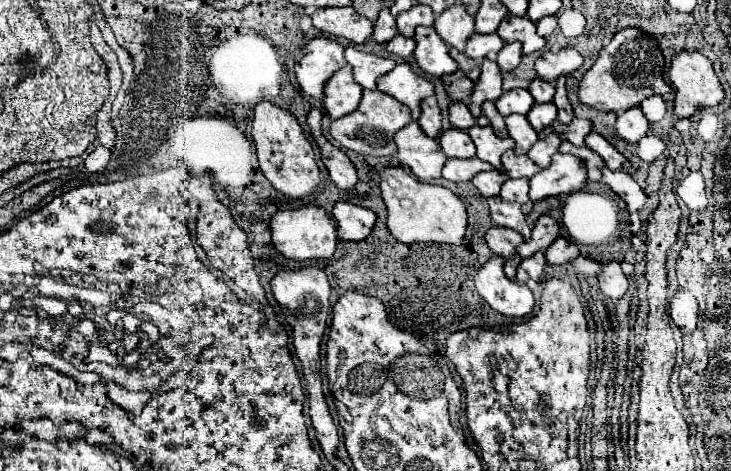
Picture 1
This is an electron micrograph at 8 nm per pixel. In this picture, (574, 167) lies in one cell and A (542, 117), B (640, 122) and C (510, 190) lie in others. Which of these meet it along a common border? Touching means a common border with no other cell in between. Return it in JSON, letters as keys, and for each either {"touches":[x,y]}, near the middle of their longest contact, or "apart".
{"A":"apart","B":"apart","C":{"touches":[529,191]}}

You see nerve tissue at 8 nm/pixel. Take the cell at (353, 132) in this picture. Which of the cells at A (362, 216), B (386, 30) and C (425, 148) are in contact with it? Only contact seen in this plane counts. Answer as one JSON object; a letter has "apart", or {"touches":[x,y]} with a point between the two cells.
{"A":"apart","B":"apart","C":{"touches":[394,136]}}

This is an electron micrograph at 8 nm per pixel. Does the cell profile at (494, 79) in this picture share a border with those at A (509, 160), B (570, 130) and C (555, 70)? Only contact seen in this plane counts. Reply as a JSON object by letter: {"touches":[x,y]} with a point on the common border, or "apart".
{"A":"apart","B":"apart","C":"apart"}

